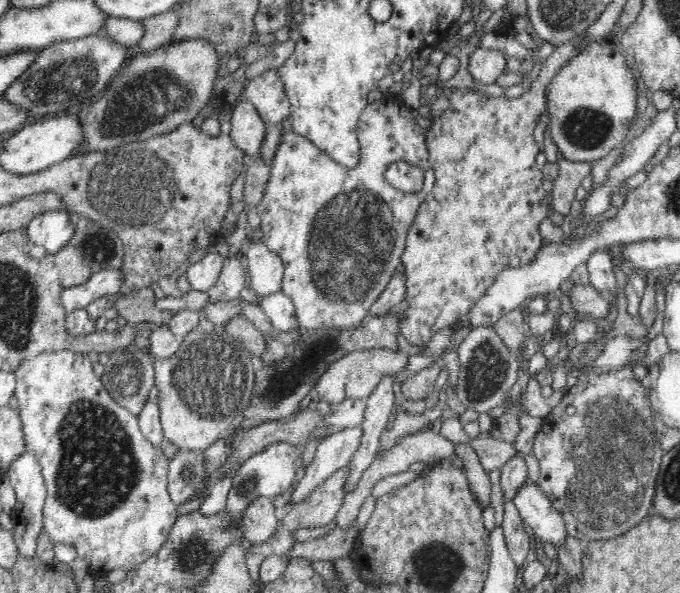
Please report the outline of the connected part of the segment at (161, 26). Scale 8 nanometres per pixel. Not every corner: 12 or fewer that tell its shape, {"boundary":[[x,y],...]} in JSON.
{"boundary":[[174,10],[141,21],[144,34],[133,53],[148,54],[173,42]]}

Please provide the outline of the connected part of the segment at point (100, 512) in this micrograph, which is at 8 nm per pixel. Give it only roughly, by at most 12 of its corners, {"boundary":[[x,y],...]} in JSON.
{"boundary":[[109,354],[15,370],[43,528],[136,570],[177,520],[168,464]]}

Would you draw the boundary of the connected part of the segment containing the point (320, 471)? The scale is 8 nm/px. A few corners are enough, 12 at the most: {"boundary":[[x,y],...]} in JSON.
{"boundary":[[362,426],[345,427],[317,446],[289,507],[302,502],[352,460]]}

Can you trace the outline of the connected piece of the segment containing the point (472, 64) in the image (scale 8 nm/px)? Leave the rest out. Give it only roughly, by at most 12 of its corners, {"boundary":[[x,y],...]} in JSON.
{"boundary":[[477,47],[468,72],[476,83],[497,83],[505,73],[506,56]]}

